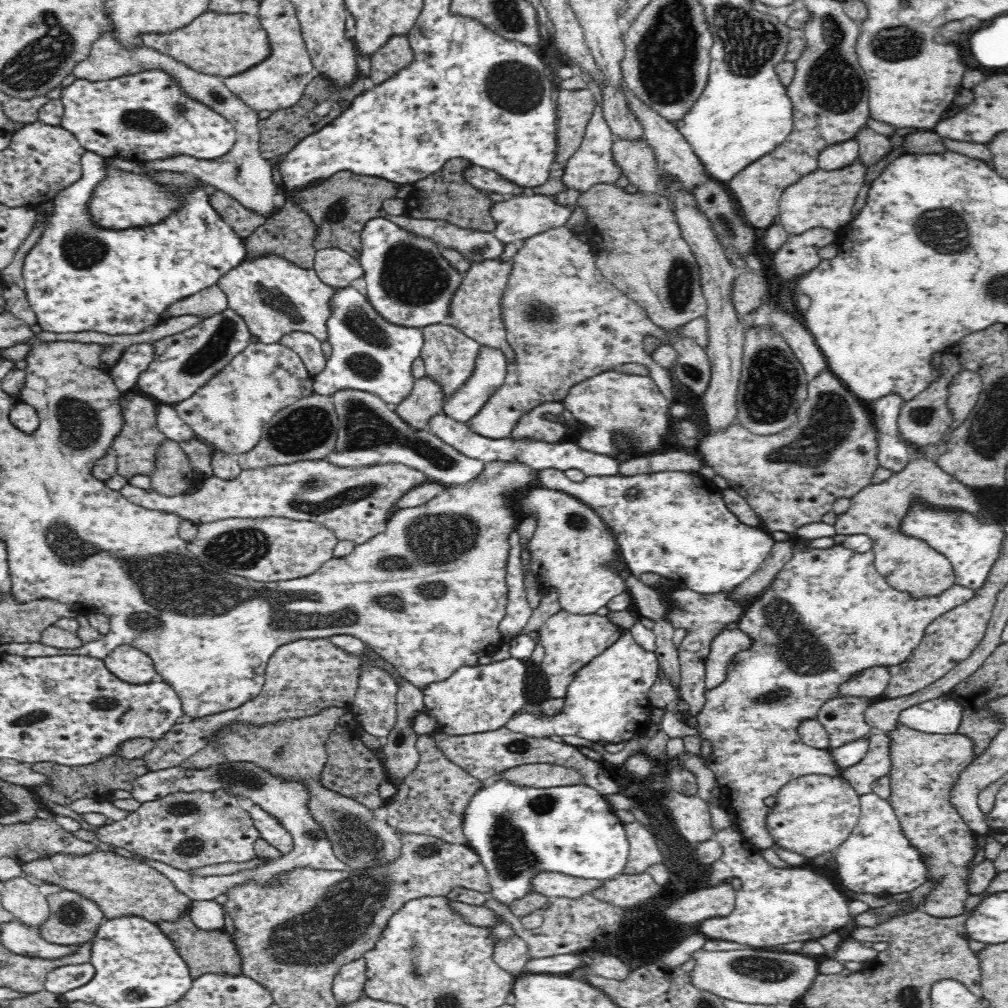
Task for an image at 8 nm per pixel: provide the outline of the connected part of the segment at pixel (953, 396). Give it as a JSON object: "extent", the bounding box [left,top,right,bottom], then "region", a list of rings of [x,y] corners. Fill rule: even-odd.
{"extent":[948,369,983,428],"region":[[[962,369],[950,382],[948,388],[948,408],[952,412],[952,424],[956,428],[977,405],[983,391],[981,376],[970,370]]]}

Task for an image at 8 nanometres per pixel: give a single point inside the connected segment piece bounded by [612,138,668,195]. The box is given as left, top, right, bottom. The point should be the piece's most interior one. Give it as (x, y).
(636, 158)

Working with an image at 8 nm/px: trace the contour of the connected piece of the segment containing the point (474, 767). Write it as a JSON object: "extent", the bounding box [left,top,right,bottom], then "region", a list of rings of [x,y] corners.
{"extent":[434,727,620,794],"region":[[[500,727],[485,733],[450,735],[442,730],[434,732],[436,747],[452,760],[454,764],[463,768],[474,778],[490,782],[498,773],[504,772],[523,764],[552,763],[572,767],[582,773],[584,784],[590,785],[600,794],[618,794],[620,787],[604,768],[604,763],[598,757],[574,747],[565,742],[555,742],[550,737],[528,738],[525,734],[512,732],[508,727]]]}

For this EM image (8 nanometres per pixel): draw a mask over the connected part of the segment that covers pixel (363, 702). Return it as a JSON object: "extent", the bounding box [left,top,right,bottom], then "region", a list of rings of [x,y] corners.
{"extent":[328,634,398,740],"region":[[[346,634],[332,635],[328,638],[336,646],[339,646],[348,653],[352,653],[352,655],[358,655],[358,657],[362,659],[362,676],[360,676],[356,697],[350,707],[360,727],[368,732],[368,734],[372,734],[372,736],[384,740],[384,738],[391,733],[397,721],[398,684],[381,666],[375,666],[373,660],[380,656],[375,651],[372,651],[365,642],[362,642],[359,638],[354,638],[354,636]]]}

